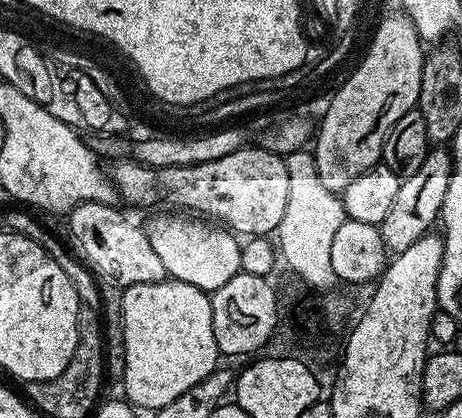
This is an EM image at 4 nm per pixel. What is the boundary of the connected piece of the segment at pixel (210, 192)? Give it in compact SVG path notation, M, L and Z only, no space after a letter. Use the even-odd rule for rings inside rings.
M245 146L237 152L226 154L226 158L205 164L191 164L185 168L147 168L131 158L121 159L117 164L120 165L116 169L111 169L110 179L116 186L119 199L128 204L137 204L140 208L173 204L176 207L173 209L187 210L189 213L211 218L244 238L267 237L270 232L275 233L282 222L282 214L286 214L286 193L290 191L290 178L286 174L284 157L269 152L267 148Z

